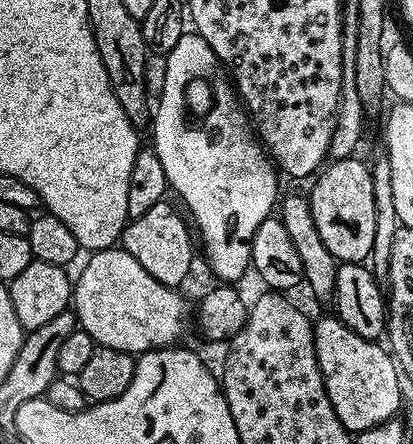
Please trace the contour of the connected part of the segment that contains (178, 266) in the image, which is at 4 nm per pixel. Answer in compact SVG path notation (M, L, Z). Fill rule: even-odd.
M167 200L159 201L150 207L150 211L146 211L146 215L131 218L124 226L122 247L134 255L134 259L138 259L138 263L142 263L142 267L146 267L146 271L158 279L158 283L180 287L192 269L194 237L188 234L189 222L180 218L181 210L168 204Z

